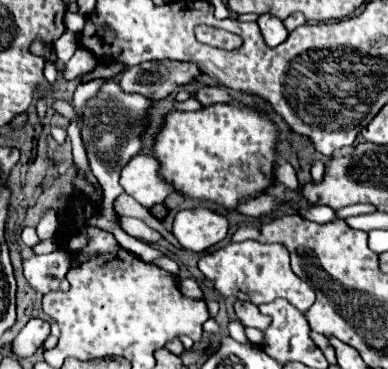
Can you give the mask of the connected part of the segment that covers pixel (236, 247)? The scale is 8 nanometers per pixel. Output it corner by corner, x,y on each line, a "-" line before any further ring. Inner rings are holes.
256,241
228,243
226,247
216,249
216,253
206,253
200,259
200,271
204,273
206,279
214,283
220,295
246,297
246,301
252,301
254,305
270,303
282,297
304,313
316,299
314,289
306,281
296,277
294,271
290,269
288,251
282,245
262,245

